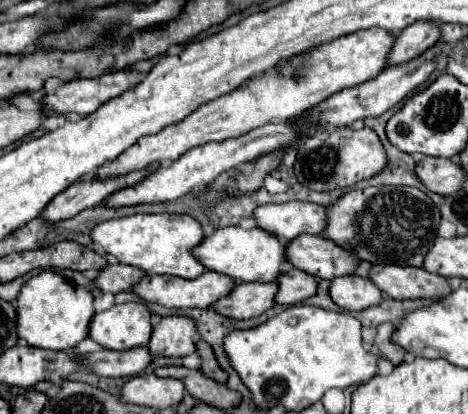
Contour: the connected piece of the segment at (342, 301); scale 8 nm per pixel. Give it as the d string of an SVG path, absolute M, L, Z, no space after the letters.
M356 275L332 279L328 293L330 293L330 299L344 311L362 311L382 301L382 293L376 291L376 287L368 283L368 279L362 279Z

